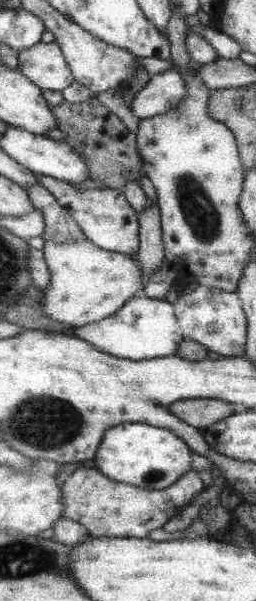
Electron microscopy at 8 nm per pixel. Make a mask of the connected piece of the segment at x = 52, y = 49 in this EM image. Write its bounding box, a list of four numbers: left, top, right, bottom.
[17,41,76,90]

